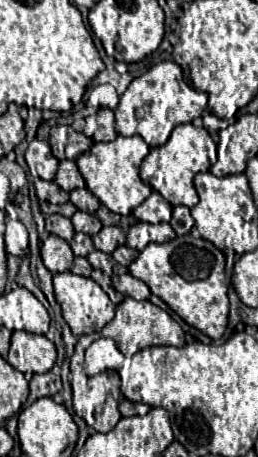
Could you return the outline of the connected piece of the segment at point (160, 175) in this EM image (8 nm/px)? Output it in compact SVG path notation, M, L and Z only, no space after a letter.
M183 123L175 127L171 137L167 139L165 145L159 149L151 149L149 155L141 163L141 179L151 185L153 191L161 193L173 207L175 205L185 205L185 207L195 207L199 203L197 191L193 187L193 175L199 171L209 171L211 161L207 153L207 143L209 143L209 133L205 127L195 127L191 123Z

